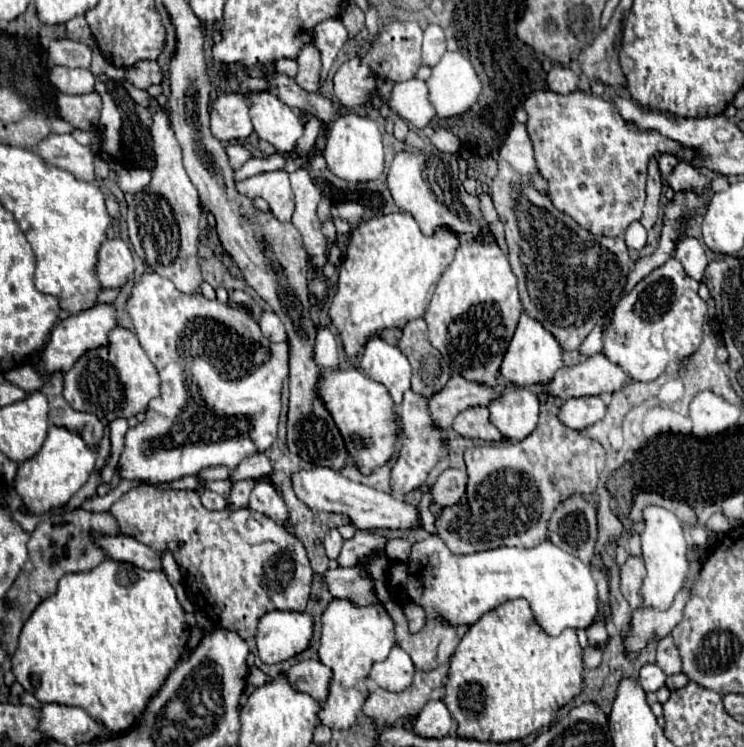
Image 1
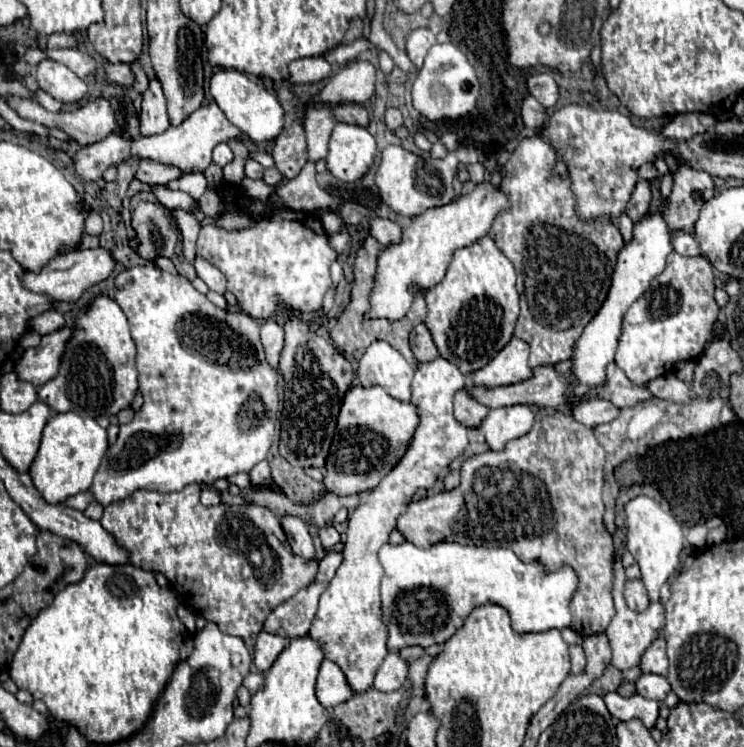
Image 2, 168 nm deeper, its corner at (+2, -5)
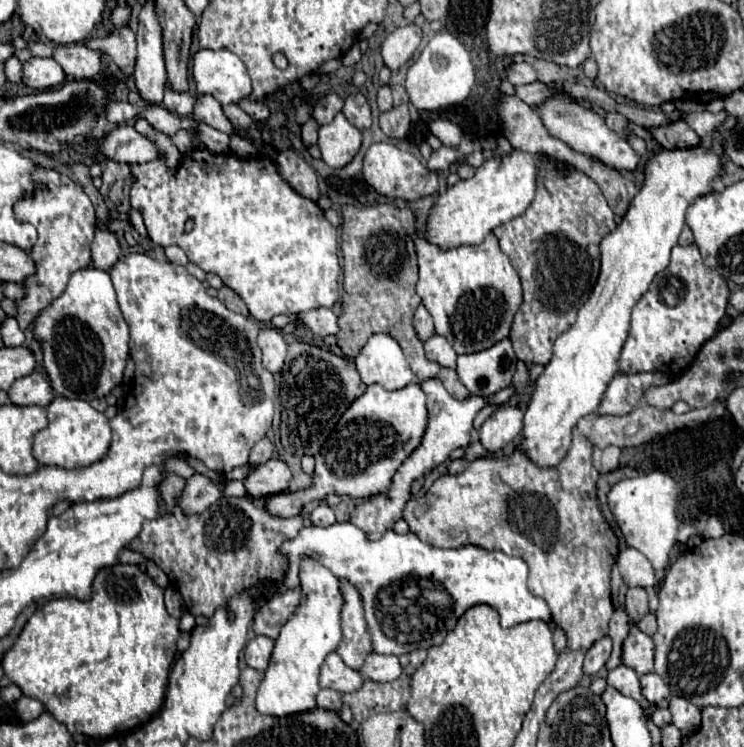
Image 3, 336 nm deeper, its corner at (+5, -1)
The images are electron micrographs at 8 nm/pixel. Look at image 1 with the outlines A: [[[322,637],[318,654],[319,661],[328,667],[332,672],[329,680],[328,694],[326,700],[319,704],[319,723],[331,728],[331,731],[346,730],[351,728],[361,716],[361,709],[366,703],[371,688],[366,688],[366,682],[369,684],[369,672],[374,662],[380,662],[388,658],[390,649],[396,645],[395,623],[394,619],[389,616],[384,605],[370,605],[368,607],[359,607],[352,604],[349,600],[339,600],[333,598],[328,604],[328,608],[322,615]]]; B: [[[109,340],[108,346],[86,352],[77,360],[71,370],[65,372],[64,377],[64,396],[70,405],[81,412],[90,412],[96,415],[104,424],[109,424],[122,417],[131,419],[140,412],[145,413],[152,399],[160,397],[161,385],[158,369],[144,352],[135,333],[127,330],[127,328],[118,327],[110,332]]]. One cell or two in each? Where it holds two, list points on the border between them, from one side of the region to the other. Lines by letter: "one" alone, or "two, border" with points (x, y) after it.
A: one
B: one

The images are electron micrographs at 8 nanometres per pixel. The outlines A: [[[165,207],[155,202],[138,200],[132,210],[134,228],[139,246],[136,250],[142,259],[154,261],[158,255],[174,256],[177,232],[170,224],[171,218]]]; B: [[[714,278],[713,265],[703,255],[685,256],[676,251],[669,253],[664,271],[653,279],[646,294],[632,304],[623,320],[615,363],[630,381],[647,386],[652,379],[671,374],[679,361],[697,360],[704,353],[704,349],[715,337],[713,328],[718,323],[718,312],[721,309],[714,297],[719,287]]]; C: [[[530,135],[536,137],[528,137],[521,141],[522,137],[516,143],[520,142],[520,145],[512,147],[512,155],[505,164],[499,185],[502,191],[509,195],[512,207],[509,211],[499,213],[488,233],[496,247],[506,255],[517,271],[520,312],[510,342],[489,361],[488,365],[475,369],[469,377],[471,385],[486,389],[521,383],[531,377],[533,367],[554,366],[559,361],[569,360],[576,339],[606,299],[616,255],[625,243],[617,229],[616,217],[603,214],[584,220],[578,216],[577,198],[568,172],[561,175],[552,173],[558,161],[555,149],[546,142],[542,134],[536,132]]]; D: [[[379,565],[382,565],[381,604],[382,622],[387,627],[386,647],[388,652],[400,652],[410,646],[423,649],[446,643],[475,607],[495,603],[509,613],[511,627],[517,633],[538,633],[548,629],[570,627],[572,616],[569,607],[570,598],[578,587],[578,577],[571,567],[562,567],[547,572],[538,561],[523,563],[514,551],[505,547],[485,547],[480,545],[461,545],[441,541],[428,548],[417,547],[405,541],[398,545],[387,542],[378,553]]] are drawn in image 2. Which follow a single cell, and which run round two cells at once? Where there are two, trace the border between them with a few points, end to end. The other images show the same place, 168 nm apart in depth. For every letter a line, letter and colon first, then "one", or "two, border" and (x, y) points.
A: one
B: one
C: two, border (513, 337), (521, 338), (528, 345), (527, 363), (531, 368)
D: one

